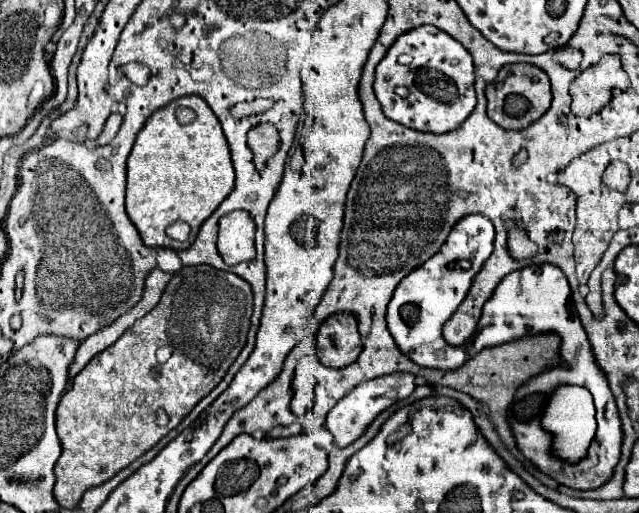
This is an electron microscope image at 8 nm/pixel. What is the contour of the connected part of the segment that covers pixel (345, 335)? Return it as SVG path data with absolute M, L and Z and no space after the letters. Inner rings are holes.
M349 312L329 316L317 332L317 356L329 368L345 368L357 360L363 342L357 320Z

